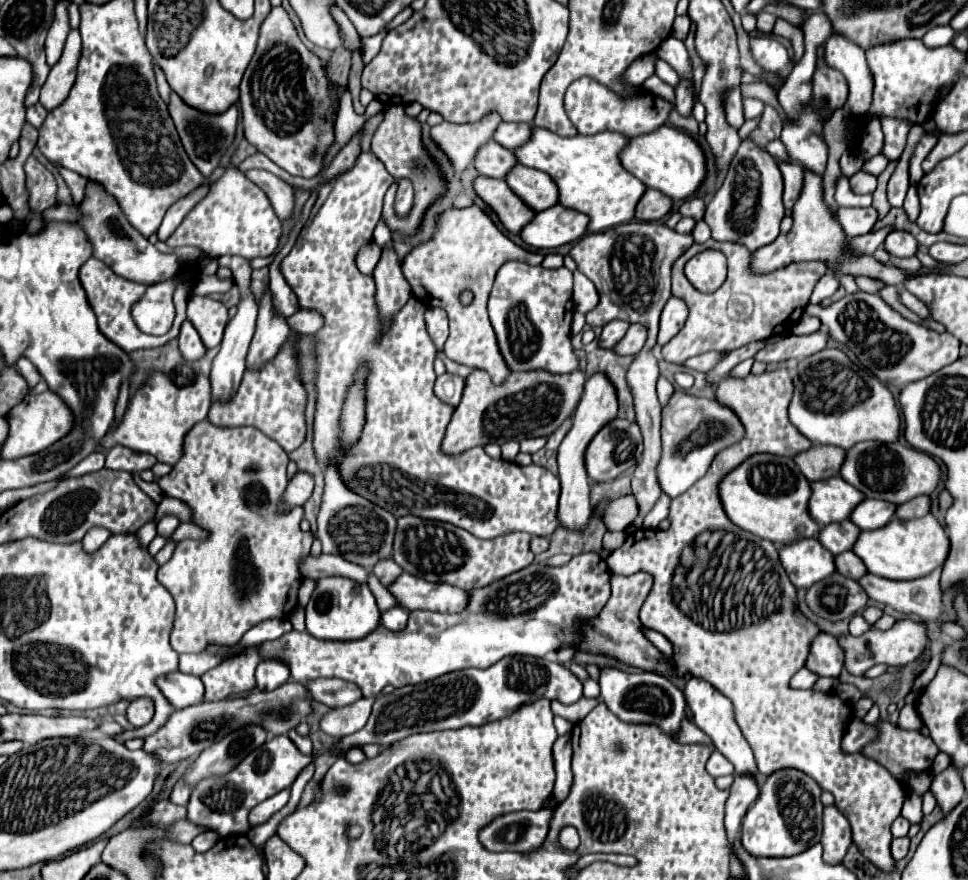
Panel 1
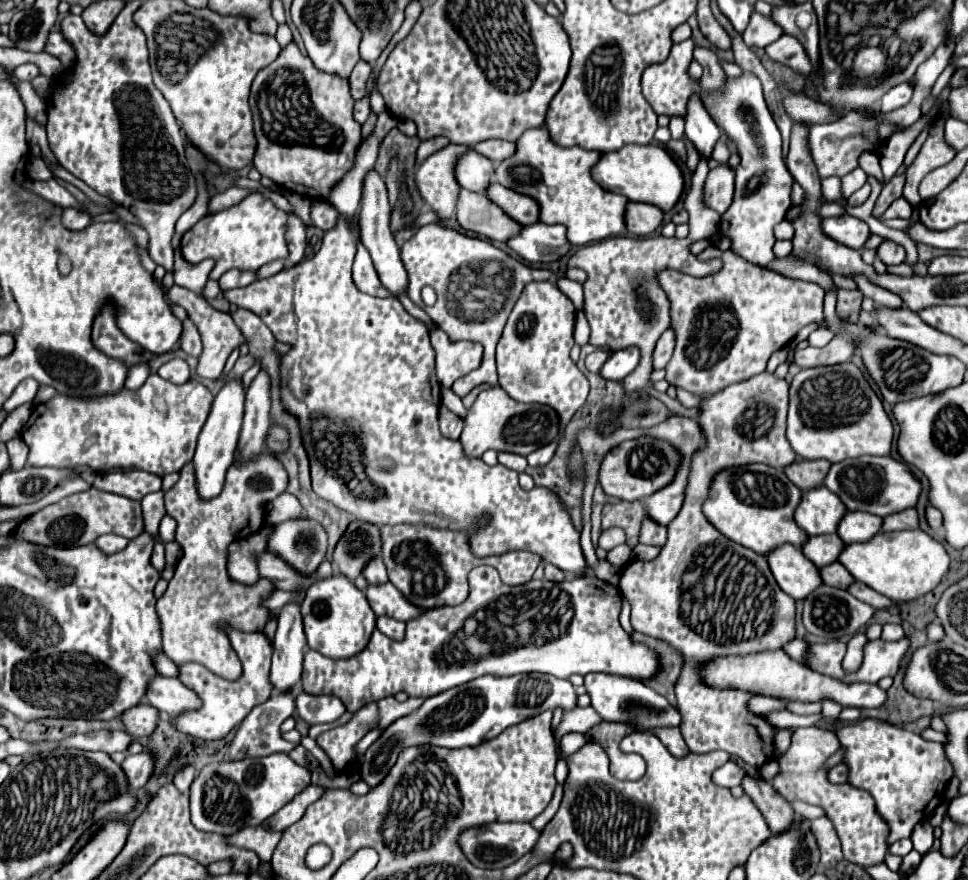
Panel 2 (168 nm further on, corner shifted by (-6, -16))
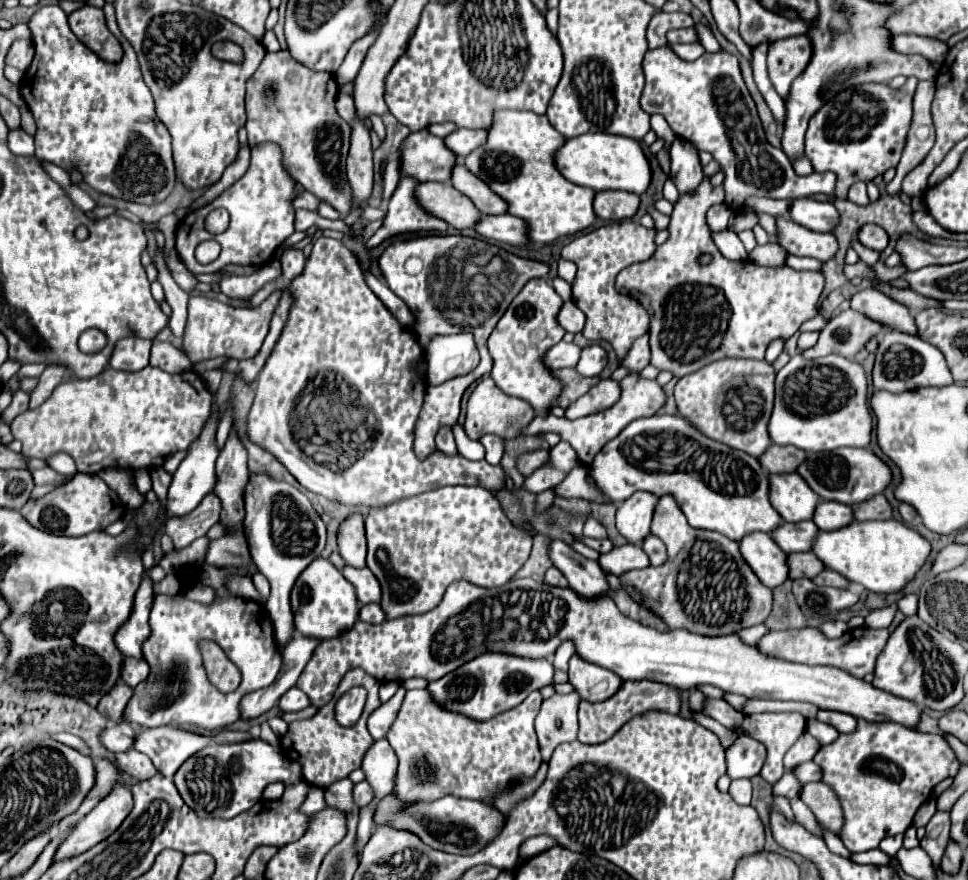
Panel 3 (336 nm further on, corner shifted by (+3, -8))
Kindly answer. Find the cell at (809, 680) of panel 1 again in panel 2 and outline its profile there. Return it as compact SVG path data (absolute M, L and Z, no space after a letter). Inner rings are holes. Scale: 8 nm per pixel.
M753 696L749 702L747 702L747 710L757 714L757 716L763 716L771 710L785 710L785 702L781 700L771 700L771 698L761 698L761 696Z

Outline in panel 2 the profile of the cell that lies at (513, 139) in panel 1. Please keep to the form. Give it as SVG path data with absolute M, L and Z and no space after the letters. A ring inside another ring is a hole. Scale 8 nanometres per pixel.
M483 140L483 142L471 144L467 148L483 154L485 158L489 158L493 162L501 162L501 160L509 158L515 152L515 144L507 142L507 140Z

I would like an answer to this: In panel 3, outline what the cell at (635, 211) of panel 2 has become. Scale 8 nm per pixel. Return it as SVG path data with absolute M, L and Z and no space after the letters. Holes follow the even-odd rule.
M622 190L598 192L594 198L594 212L604 220L632 218L638 212L638 208L640 208L640 196Z

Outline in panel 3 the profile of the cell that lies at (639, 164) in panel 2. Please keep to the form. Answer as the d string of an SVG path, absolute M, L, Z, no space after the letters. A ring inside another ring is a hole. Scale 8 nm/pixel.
M586 134L574 140L566 140L560 154L556 154L556 166L564 178L578 186L600 190L624 190L644 194L652 182L650 162L638 140L614 134Z

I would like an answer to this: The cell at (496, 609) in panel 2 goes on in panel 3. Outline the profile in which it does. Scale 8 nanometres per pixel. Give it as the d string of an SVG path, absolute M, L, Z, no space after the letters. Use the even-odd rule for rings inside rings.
M532 578L510 580L500 588L480 588L468 580L458 580L448 586L444 600L430 612L400 616L378 626L356 622L350 632L334 640L322 640L322 644L316 646L298 678L298 688L312 698L314 706L322 708L332 700L342 676L352 668L362 668L378 682L404 682L408 678L424 678L430 682L484 652L538 660L552 656L566 640L574 644L582 660L612 670L622 676L622 680L654 680L678 690L712 684L724 692L742 694L746 698L812 702L822 710L848 712L854 718L870 722L898 722L908 728L914 728L920 718L920 710L914 702L884 692L840 668L806 666L766 656L736 634L700 636L684 630L658 632L622 616L610 594L584 598L572 588L538 584ZM502 594L518 594L518 604L504 604L500 600Z

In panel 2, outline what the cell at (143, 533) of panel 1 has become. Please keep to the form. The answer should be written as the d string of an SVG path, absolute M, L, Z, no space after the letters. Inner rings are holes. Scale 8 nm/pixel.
M153 492L147 494L141 500L143 506L143 518L145 518L145 532L155 536L159 532L159 522L165 516L165 506L163 506L163 492Z

